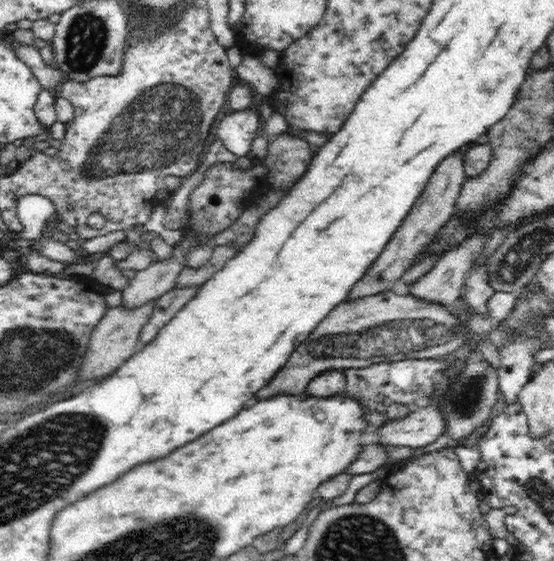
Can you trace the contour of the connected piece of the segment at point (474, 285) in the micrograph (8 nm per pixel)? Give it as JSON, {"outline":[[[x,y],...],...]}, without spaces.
{"outline":[[[487,263],[472,268],[465,282],[464,295],[467,310],[475,310],[479,314],[487,314],[486,300],[495,294],[488,281]]]}

